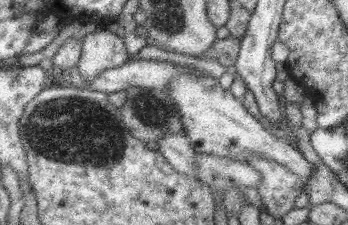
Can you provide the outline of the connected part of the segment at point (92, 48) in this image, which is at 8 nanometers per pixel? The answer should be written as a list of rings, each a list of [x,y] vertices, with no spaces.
[[[95,31],[87,35],[83,43],[82,79],[96,79],[107,70],[124,66],[130,60],[126,40],[119,32]]]

